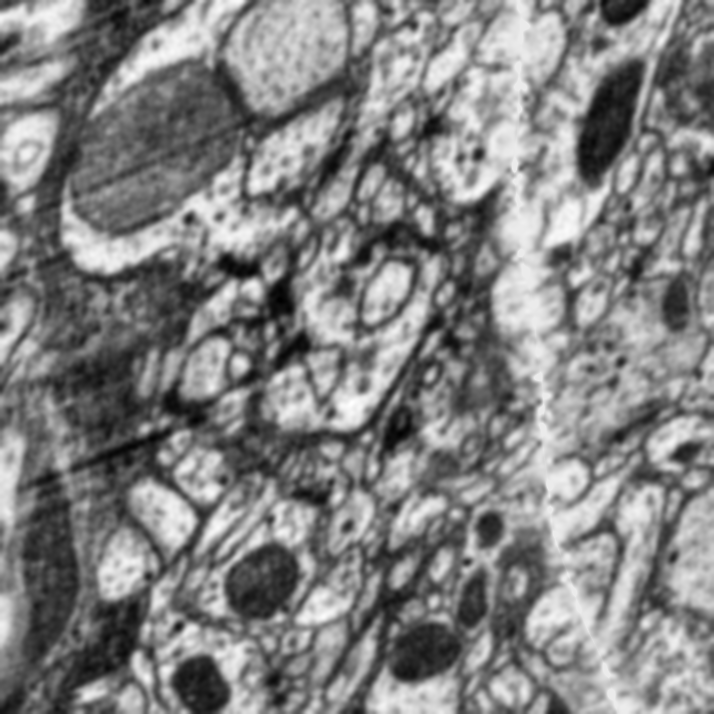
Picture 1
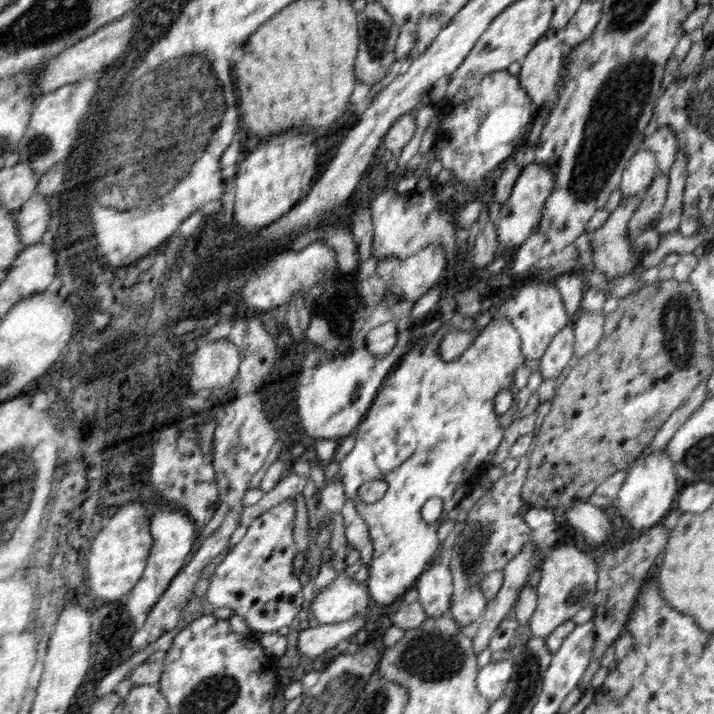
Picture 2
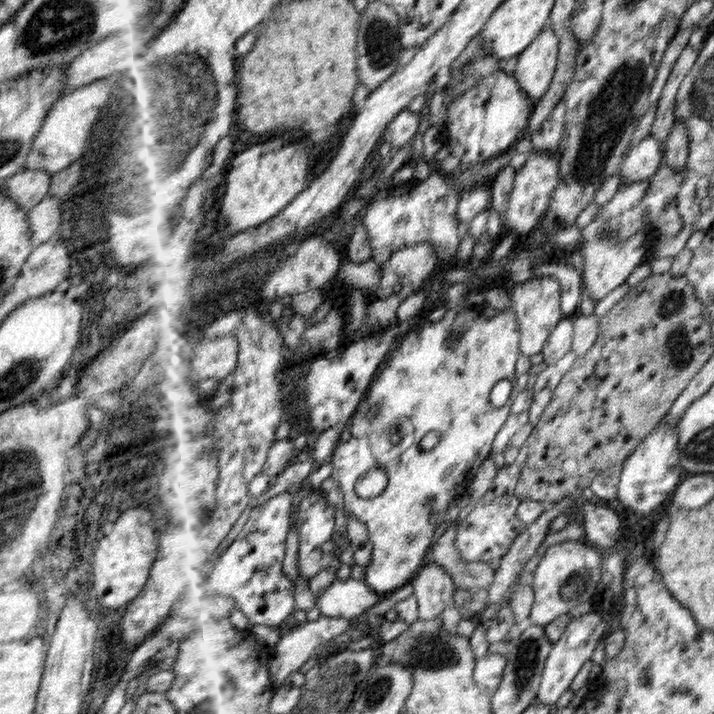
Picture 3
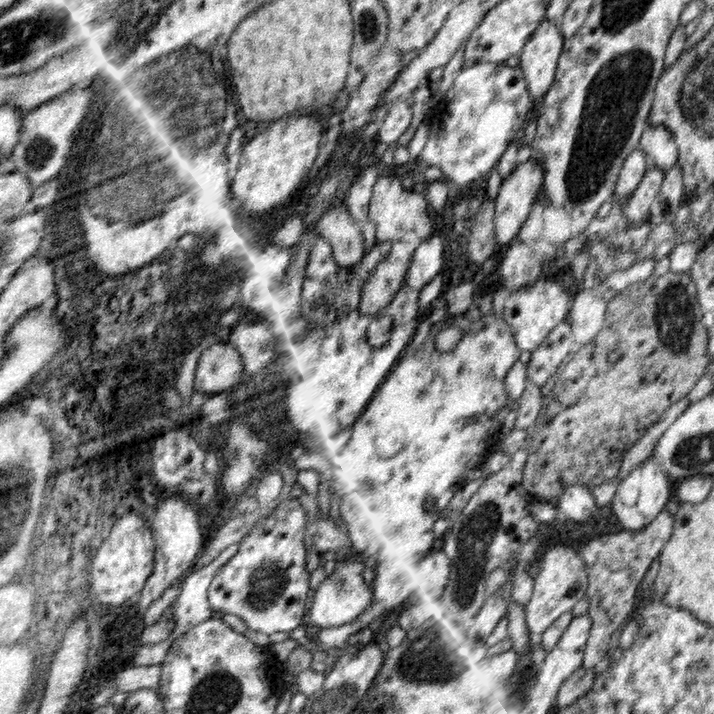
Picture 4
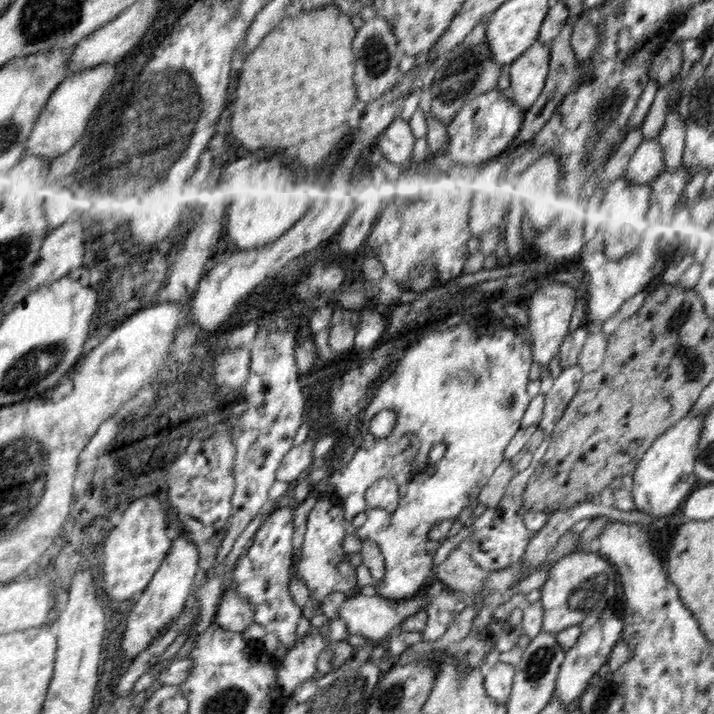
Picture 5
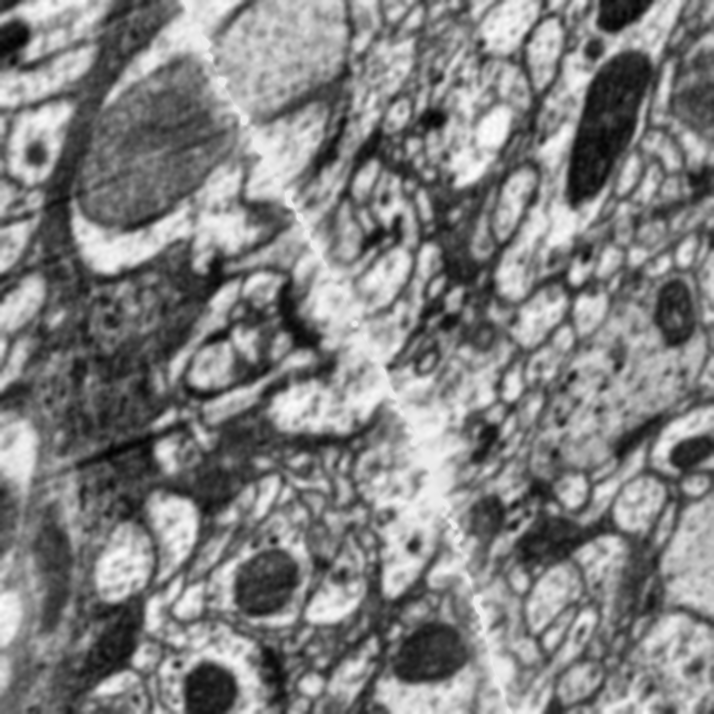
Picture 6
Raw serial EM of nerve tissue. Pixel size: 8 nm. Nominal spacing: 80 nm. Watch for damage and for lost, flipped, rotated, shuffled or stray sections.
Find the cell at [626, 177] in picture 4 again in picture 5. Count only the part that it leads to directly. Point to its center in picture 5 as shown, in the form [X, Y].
[647, 163]

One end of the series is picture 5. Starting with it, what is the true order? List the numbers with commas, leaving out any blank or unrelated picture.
5, 3, 2, 4, 6, 1

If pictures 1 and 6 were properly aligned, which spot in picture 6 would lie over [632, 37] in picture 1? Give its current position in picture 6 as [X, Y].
[630, 38]

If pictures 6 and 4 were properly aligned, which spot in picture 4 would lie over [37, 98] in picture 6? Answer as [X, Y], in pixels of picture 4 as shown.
[37, 97]

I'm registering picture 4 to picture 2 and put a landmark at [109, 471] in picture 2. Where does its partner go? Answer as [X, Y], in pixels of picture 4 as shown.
[112, 476]

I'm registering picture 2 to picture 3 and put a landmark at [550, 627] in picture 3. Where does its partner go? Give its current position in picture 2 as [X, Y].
[552, 635]

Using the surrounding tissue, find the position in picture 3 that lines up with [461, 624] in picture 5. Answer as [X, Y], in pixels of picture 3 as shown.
[450, 615]

